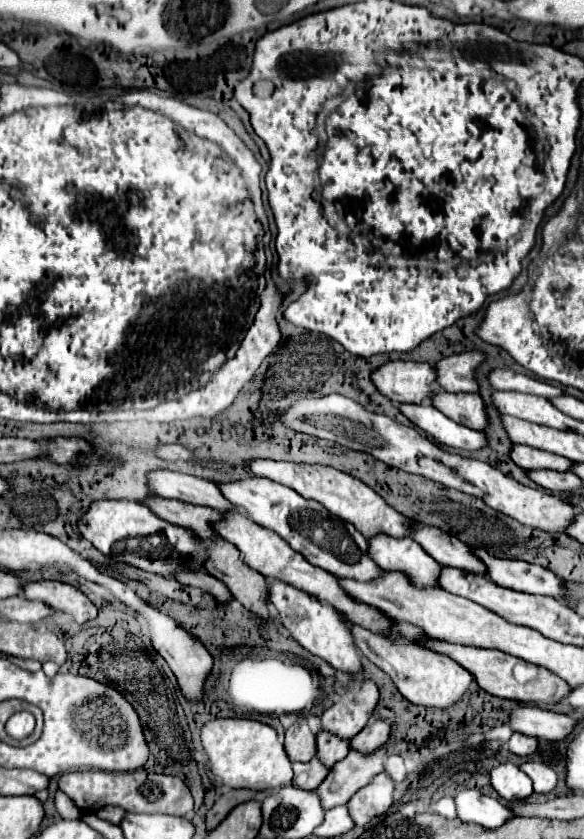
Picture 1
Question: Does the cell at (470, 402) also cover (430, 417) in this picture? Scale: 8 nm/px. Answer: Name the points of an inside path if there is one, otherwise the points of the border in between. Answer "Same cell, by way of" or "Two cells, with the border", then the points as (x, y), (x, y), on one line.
Two cells, with the border (428, 401), (430, 404), (433, 404), (433, 407), (436, 407), (441, 413), (449, 417), (449, 419), (469, 427), (469, 429), (483, 432)

